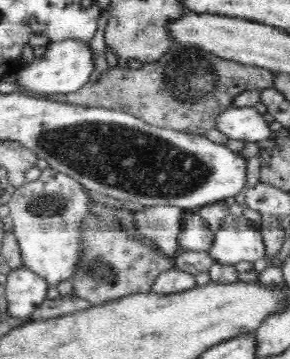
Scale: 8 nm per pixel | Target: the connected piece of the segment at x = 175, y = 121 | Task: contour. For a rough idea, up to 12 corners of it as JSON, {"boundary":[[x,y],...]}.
{"boundary":[[173,43],[141,69],[74,94],[19,92],[116,110],[204,136],[274,73]]}

